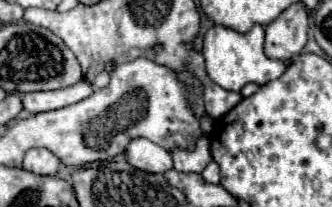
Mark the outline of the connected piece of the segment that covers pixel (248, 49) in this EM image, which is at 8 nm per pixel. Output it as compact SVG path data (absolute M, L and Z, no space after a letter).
M214 24L206 36L204 36L204 60L206 60L206 72L208 76L222 88L240 92L248 82L256 84L268 84L276 78L280 78L286 70L284 62L272 60L262 50L264 44L264 28L260 24L254 24L248 32L236 32L232 28L226 28L222 24Z

